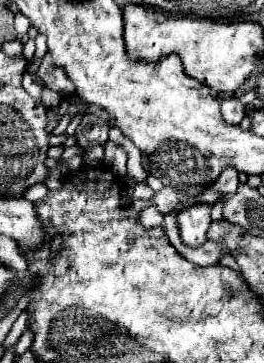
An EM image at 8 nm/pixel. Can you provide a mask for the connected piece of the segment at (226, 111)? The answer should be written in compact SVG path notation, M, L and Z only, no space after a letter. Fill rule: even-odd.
M224 99L222 101L222 117L226 123L238 125L244 119L244 105L238 99Z

